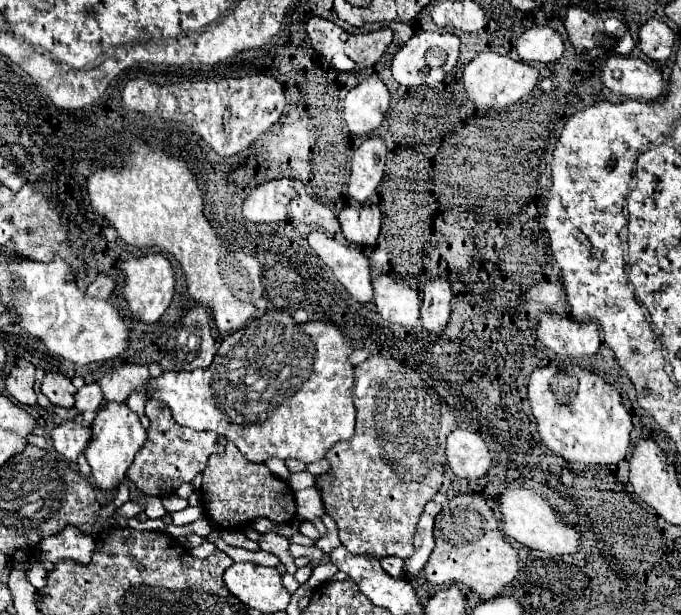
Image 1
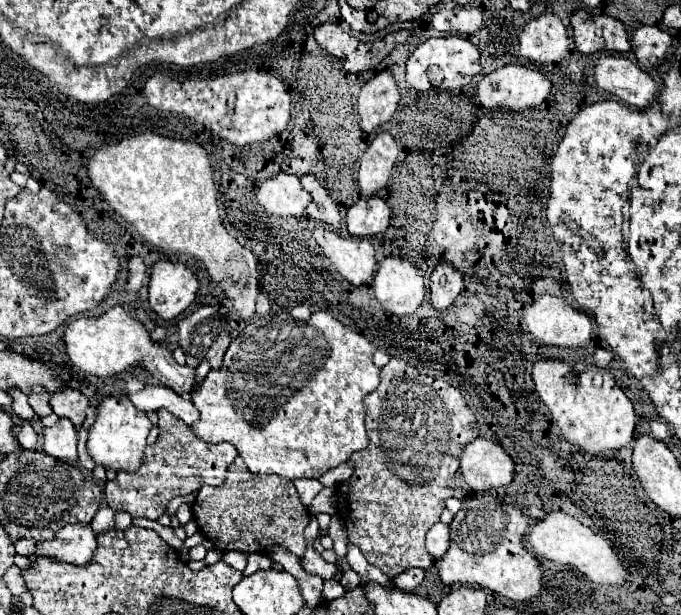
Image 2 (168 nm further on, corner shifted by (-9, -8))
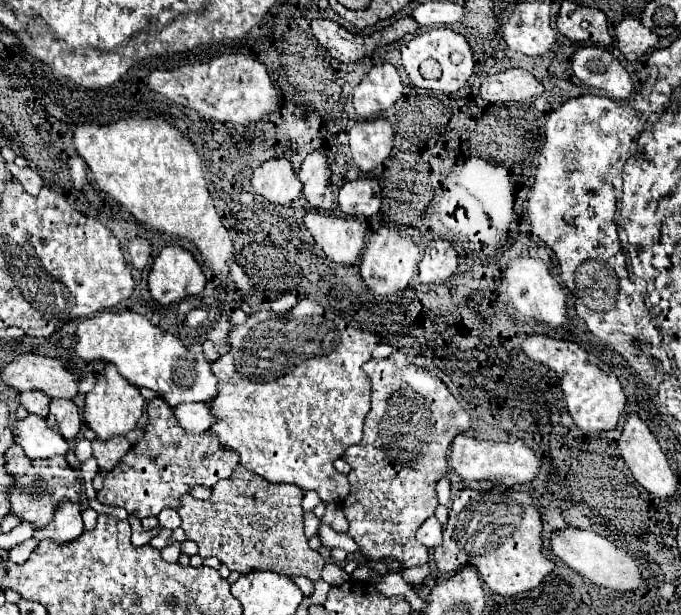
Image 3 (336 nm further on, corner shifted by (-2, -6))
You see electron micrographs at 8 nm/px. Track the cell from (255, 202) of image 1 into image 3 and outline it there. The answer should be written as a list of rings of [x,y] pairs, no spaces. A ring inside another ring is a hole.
[[[289,160],[263,162],[251,174],[251,186],[273,204],[289,204],[301,196],[303,184],[299,182]]]

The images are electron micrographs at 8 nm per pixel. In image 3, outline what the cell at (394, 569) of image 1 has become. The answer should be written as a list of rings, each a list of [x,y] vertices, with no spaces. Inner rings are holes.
[[[425,564],[425,566],[413,566],[413,568],[405,568],[403,572],[401,572],[401,576],[403,576],[403,580],[405,582],[409,582],[411,586],[415,586],[415,584],[421,584],[423,580],[425,580],[425,576],[429,574],[429,566]]]

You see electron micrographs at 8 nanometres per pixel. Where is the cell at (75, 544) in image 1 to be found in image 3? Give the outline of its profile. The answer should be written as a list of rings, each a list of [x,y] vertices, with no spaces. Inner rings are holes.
[[[61,500],[55,508],[53,520],[45,524],[43,528],[35,530],[37,540],[53,540],[59,544],[71,542],[83,532],[83,520],[81,520],[81,508],[79,504],[71,500]]]

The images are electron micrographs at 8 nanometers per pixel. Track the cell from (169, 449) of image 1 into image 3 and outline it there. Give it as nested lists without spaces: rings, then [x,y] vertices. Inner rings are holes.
[[[153,398],[147,406],[147,428],[141,442],[119,460],[119,464],[107,474],[103,490],[97,500],[107,506],[121,506],[137,518],[159,516],[163,508],[177,510],[181,498],[195,486],[215,486],[219,480],[229,478],[239,464],[239,454],[229,450],[211,432],[191,434],[177,424],[173,408],[163,398]]]

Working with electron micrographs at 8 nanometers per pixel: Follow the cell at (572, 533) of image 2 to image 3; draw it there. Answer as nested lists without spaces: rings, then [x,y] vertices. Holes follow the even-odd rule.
[[[565,528],[565,530],[551,534],[551,554],[561,558],[567,566],[571,566],[579,574],[583,574],[587,580],[591,580],[593,584],[603,586],[603,588],[631,592],[643,584],[643,576],[641,576],[637,558],[633,558],[623,546],[617,546],[611,540],[607,540],[595,532],[589,532],[589,530]]]

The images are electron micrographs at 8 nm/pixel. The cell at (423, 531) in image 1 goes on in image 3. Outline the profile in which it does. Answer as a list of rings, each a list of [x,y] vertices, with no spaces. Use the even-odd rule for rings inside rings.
[[[431,516],[431,518],[427,518],[427,520],[419,526],[419,530],[417,530],[417,540],[419,540],[421,544],[425,544],[427,548],[437,548],[437,546],[441,544],[441,540],[443,540],[441,530],[443,530],[441,522],[439,522],[435,516]]]

